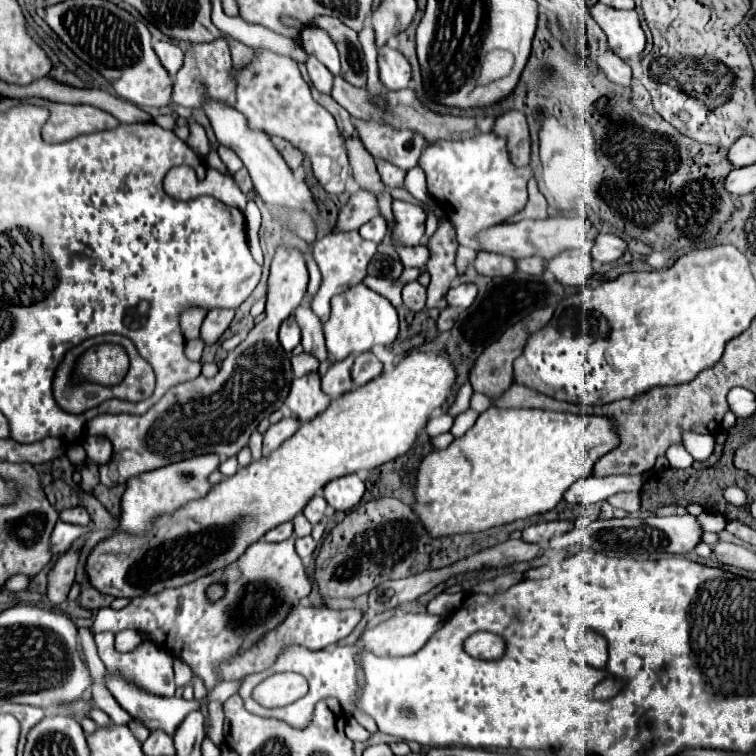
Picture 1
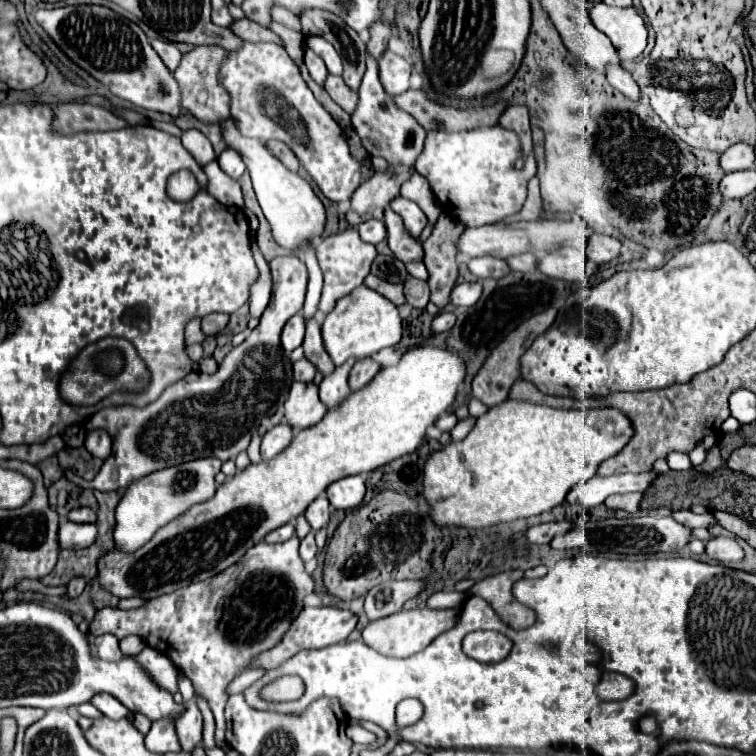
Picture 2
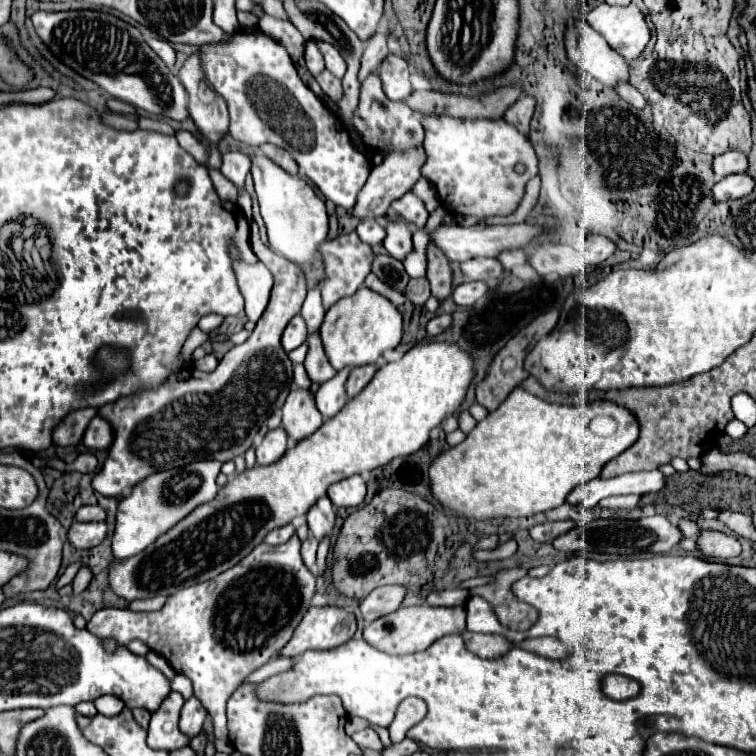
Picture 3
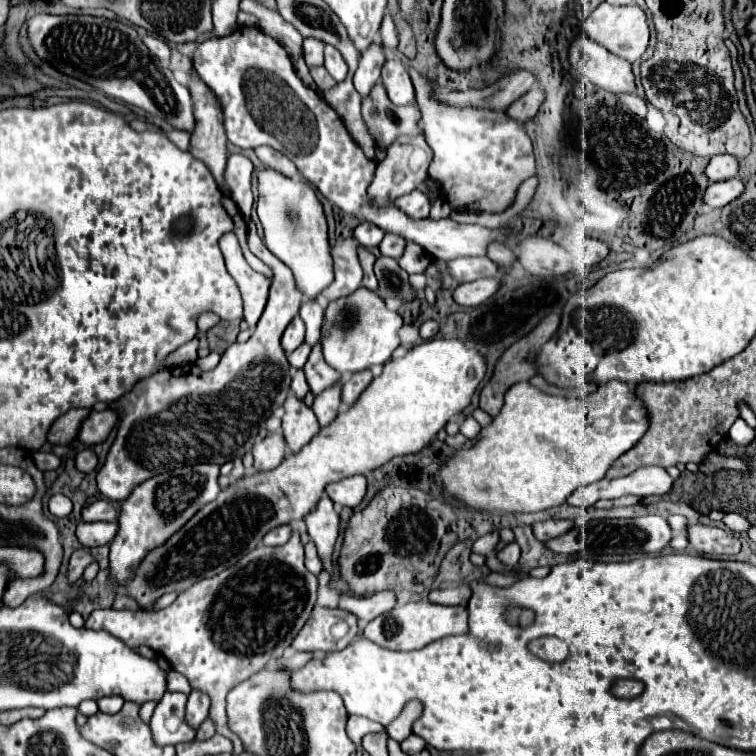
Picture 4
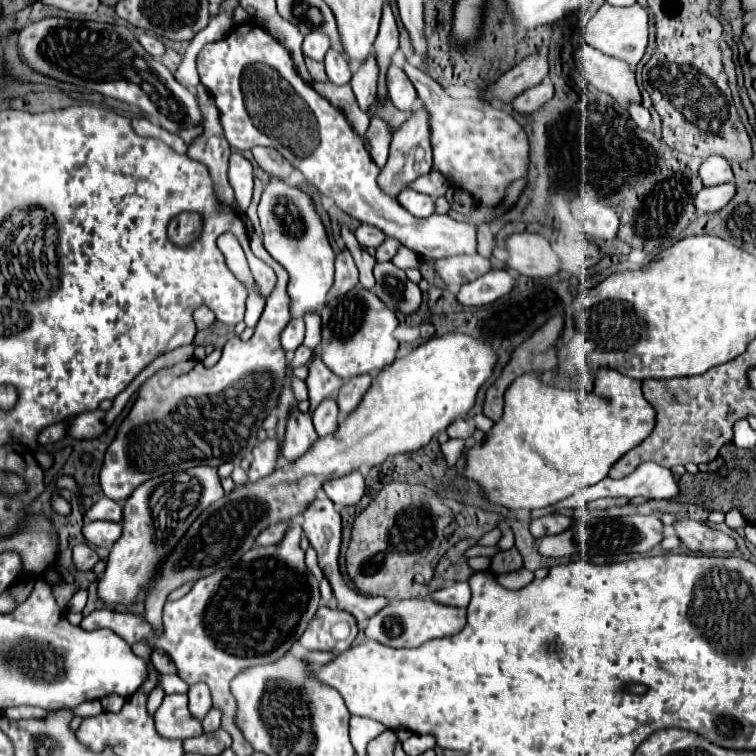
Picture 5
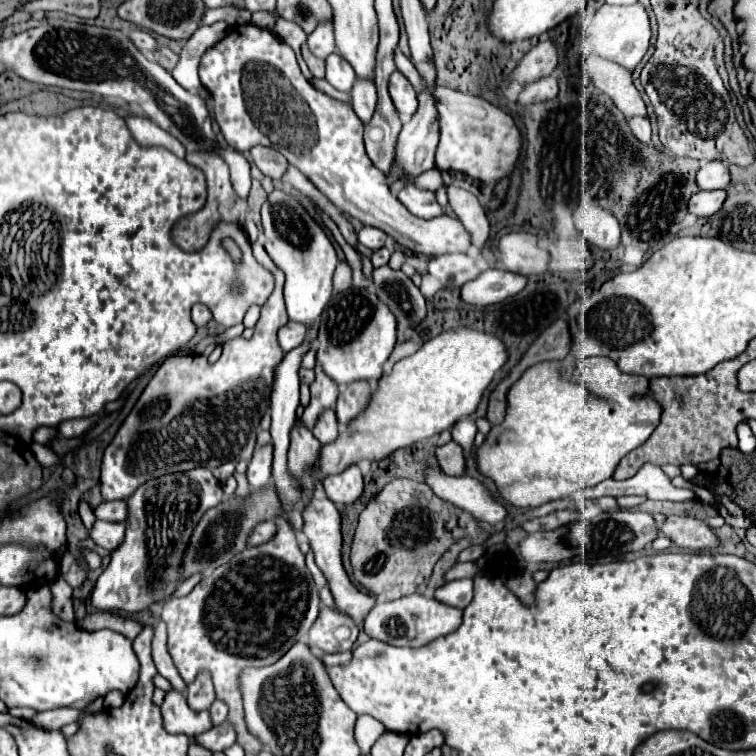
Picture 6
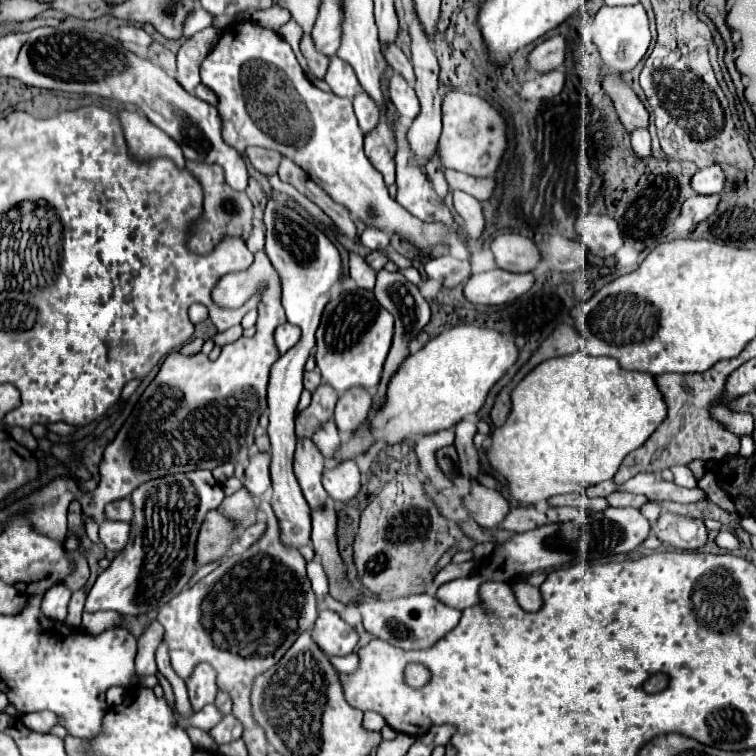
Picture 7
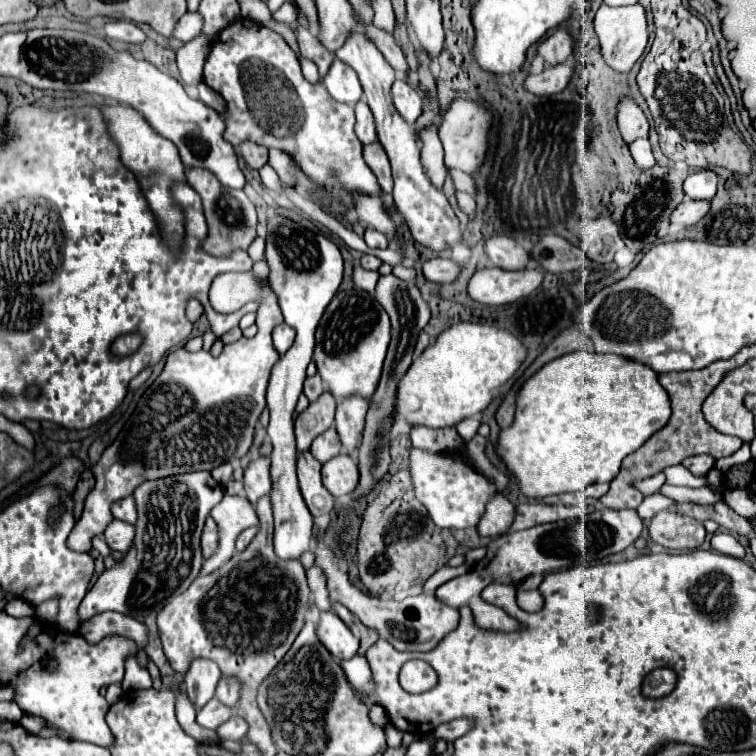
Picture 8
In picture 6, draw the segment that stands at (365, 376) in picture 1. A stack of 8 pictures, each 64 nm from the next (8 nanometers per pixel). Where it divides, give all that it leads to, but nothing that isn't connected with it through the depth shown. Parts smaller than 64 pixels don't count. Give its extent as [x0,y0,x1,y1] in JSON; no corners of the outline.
[334,384,370,426]

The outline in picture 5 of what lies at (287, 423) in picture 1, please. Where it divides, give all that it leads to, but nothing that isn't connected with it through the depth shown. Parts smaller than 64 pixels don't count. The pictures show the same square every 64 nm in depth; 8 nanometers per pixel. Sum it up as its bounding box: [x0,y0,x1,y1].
[248,438,276,482]

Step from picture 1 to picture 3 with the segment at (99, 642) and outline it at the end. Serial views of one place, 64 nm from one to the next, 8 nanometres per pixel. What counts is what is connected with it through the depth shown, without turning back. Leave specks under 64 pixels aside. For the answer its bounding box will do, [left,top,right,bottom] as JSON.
[146,652,176,678]

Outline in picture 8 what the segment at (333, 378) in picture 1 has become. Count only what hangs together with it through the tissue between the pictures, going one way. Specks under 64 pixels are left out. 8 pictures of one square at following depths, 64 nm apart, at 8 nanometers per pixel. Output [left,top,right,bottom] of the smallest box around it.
[312,428,342,464]

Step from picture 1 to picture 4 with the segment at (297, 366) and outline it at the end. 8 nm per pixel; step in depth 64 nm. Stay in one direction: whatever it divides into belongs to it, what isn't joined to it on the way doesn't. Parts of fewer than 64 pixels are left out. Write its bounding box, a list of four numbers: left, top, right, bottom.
[290,370,308,398]

